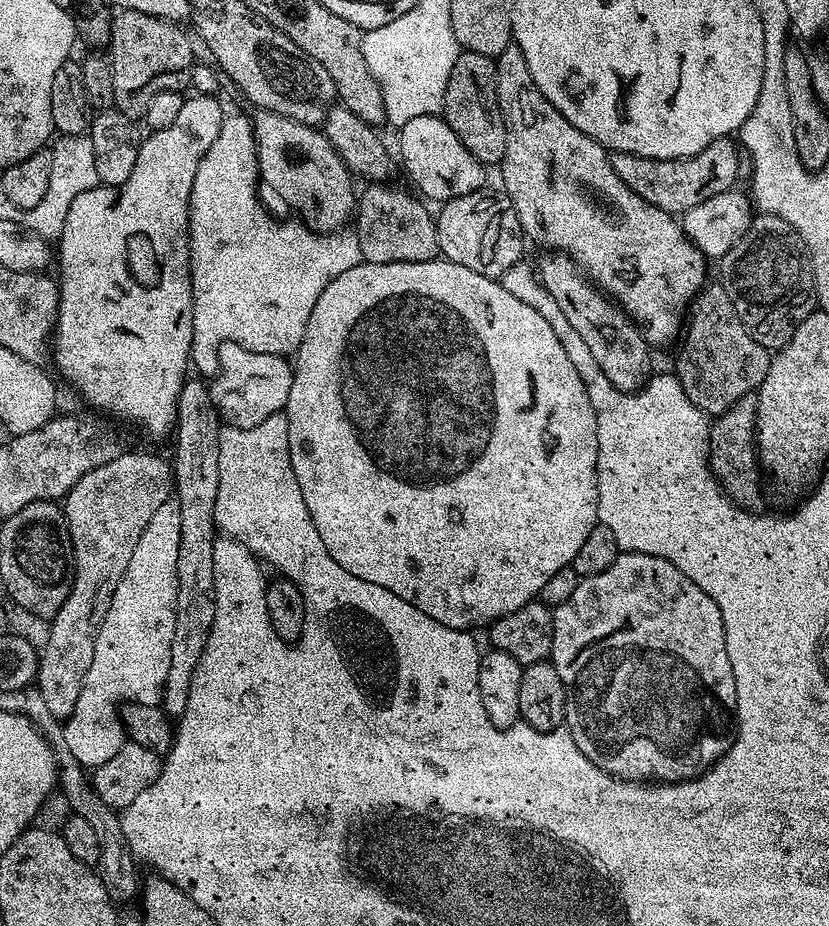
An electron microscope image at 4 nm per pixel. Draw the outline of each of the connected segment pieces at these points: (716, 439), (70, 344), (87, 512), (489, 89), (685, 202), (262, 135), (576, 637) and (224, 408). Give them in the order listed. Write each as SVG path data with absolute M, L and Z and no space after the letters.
M747 392L745 396L738 398L738 402L734 402L734 406L730 406L730 410L721 412L711 421L708 430L708 465L732 503L747 512L760 512L763 509L764 488L760 485L762 469L760 458L756 455L756 392Z
M192 94L192 97L189 95L184 101L182 111L178 113L178 118L174 118L174 122L170 126L149 131L147 135L141 139L138 158L134 162L134 170L130 174L130 178L126 178L126 182L122 182L116 188L97 186L90 190L86 190L82 194L78 194L78 198L74 198L74 202L70 202L70 211L66 213L66 222L60 227L60 229L58 229L58 236L60 236L60 248L58 244L58 264L60 260L60 276L58 275L60 305L58 306L58 314L56 315L56 327L50 337L51 359L53 361L56 359L56 364L60 367L61 374L64 375L65 378L68 379L90 403L93 404L94 407L96 407L93 409L99 410L101 413L107 414L112 418L121 416L122 419L129 420L132 424L137 424L146 435L153 436L156 440L162 439L163 436L171 437L173 433L175 433L178 394L182 390L184 381L190 372L190 361L192 358L192 259L190 258L190 246L188 245L188 207L190 206L190 190L194 186L194 174L198 174L198 166L202 162L206 150L210 150L210 146L214 146L214 138L218 138L218 130L222 130L222 122L226 115L226 109L224 109L216 99L217 97L212 94Z
M128 451L87 472L62 500L72 543L72 589L58 614L51 617L52 629L44 648L42 644L34 681L35 687L40 687L39 703L61 718L67 718L78 703L86 670L94 661L96 635L136 543L150 518L158 514L158 506L169 503L174 492L172 465L165 457Z
M461 51L457 55L454 70L450 70L450 82L446 82L442 115L450 130L458 134L462 146L466 146L466 150L470 150L470 154L474 154L476 160L485 166L499 165L506 152L506 126L496 93L496 61L493 57L466 51Z
M732 138L715 140L706 146L706 150L677 160L642 158L629 152L611 153L614 174L618 174L618 178L622 178L638 198L673 214L682 214L690 206L698 206L698 202L714 198L714 194L729 191L740 172L740 156L742 160L741 149Z
M265 108L253 113L250 119L256 139L256 165L260 167L260 203L276 218L291 213L313 232L323 234L345 227L353 219L358 188L352 185L353 173L348 171L338 150L324 137L323 131Z
M621 552L602 570L602 574L585 576L580 579L574 594L566 598L554 609L552 614L552 654L550 662L558 670L558 678L562 678L562 686L566 686L566 714L564 724L569 734L578 742L578 750L594 762L606 774L617 776L623 780L639 780L658 784L677 784L683 780L692 780L702 775L723 756L734 739L734 713L736 711L736 691L734 690L734 670L730 670L730 658L726 650L726 630L722 626L722 610L718 610L718 602L702 590L702 586L694 586L678 566L666 562L666 558L658 558L654 554L638 554L637 552Z
M226 340L218 350L220 359L220 370L211 377L210 387L212 389L212 401L220 419L225 425L234 428L249 428L258 426L258 422L266 422L275 412L283 412L286 402L290 398L290 386L292 385L293 365L288 364L283 355L275 356L269 352L251 352L233 340Z

